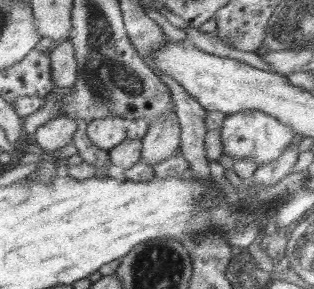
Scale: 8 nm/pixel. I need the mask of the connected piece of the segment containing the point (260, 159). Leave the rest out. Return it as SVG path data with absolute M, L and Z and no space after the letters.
M246 110L242 113L228 114L221 129L224 154L231 156L234 160L252 158L257 166L263 166L278 159L291 144L295 135L290 126L260 110Z

